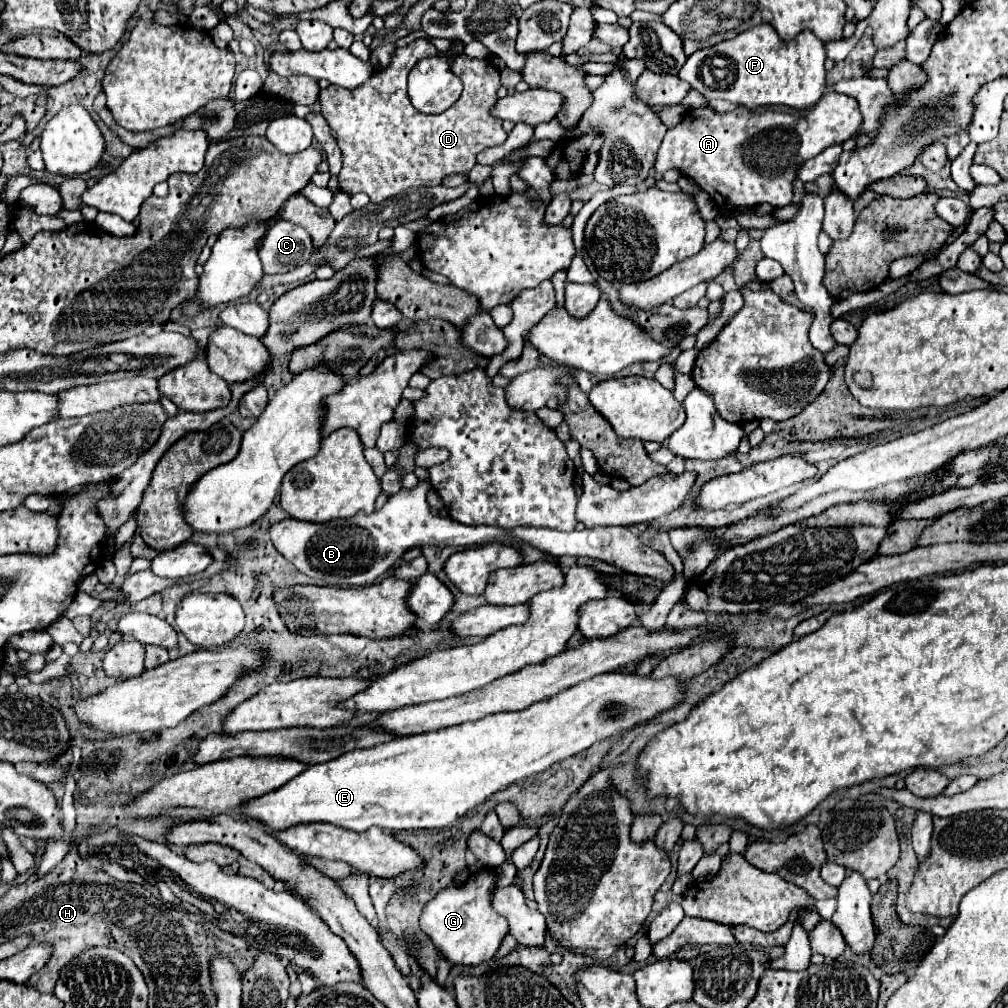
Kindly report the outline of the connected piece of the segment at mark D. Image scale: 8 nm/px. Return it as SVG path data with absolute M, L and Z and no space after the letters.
M417 38L411 44L397 48L389 66L383 70L375 70L365 84L347 90L347 88L335 88L329 86L321 90L319 102L323 108L323 116L329 124L329 128L335 132L335 138L339 142L339 148L343 152L343 168L339 172L339 188L341 192L353 196L357 192L367 192L371 202L383 202L401 190L413 188L413 186L439 186L441 180L449 174L469 174L469 170L475 166L475 156L491 146L501 144L507 138L507 132L503 130L501 122L495 122L491 116L491 108L497 102L497 90L499 90L499 70L491 66L487 60L475 60L467 58L465 54L457 56L453 60L453 72L463 82L463 94L461 98L447 110L437 116L421 114L411 106L407 94L408 74L418 60L437 54L435 46L431 46L427 40Z

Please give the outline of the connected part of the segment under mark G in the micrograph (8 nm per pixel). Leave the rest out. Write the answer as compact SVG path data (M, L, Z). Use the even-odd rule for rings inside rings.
M479 868L475 874L467 878L465 884L449 886L441 890L423 908L419 924L451 964L471 966L493 958L503 938L509 934L509 922L497 912L493 912L493 906L491 906L497 878L499 876L495 868Z

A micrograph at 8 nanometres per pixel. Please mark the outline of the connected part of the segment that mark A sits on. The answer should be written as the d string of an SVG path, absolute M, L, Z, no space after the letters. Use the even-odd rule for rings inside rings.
M827 94L815 104L813 108L795 110L784 106L759 107L749 110L745 106L735 108L733 112L713 112L713 108L697 108L689 110L683 118L683 122L671 130L667 130L663 144L657 152L655 170L657 174L663 174L665 170L679 170L681 174L689 176L699 184L701 190L705 190L713 202L721 210L733 210L741 206L759 206L759 204L771 204L775 208L783 208L791 202L793 196L793 180L797 174L799 164L805 160L821 154L825 148L833 144L843 144L849 138L855 138L861 134L863 128L863 116L859 112L859 104L855 98L845 94Z

